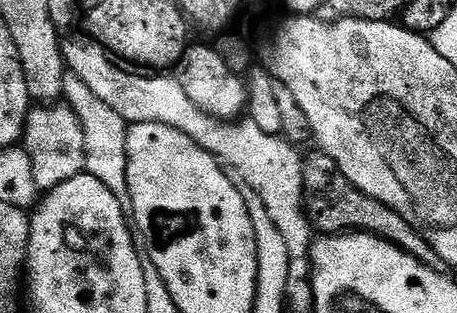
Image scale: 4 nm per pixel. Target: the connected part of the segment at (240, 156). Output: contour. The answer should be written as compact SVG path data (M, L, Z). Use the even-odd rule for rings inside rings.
M80 36L66 40L61 46L68 72L78 76L129 125L163 123L167 127L175 127L175 131L183 131L196 145L203 147L203 151L216 157L222 166L230 170L237 169L236 176L245 181L247 187L251 187L251 191L259 195L259 199L263 199L263 207L267 207L271 223L275 223L279 235L283 235L283 240L287 242L290 278L297 279L304 273L306 276L311 269L309 251L313 247L315 230L305 211L305 162L302 154L297 154L300 153L298 146L292 145L280 135L267 135L267 131L262 131L254 121L219 121L216 117L207 115L199 107L195 107L191 99L187 99L176 76L146 75L141 71L130 71L124 64L114 60L109 50L92 37Z

